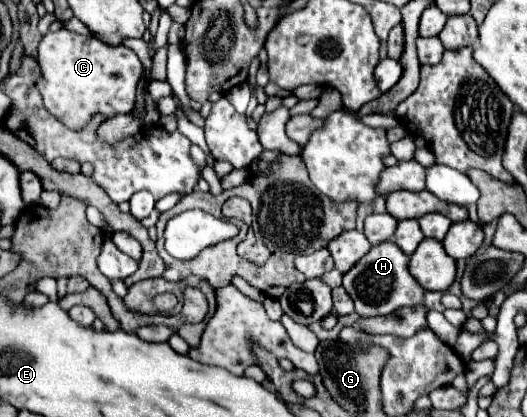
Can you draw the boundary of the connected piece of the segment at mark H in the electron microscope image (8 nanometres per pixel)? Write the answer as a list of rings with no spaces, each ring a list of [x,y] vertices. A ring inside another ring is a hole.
[[[382,242],[372,246],[352,270],[344,274],[342,286],[354,300],[356,312],[364,318],[370,316],[386,316],[402,306],[420,306],[424,300],[424,288],[410,276],[408,272],[408,256],[394,244]]]

